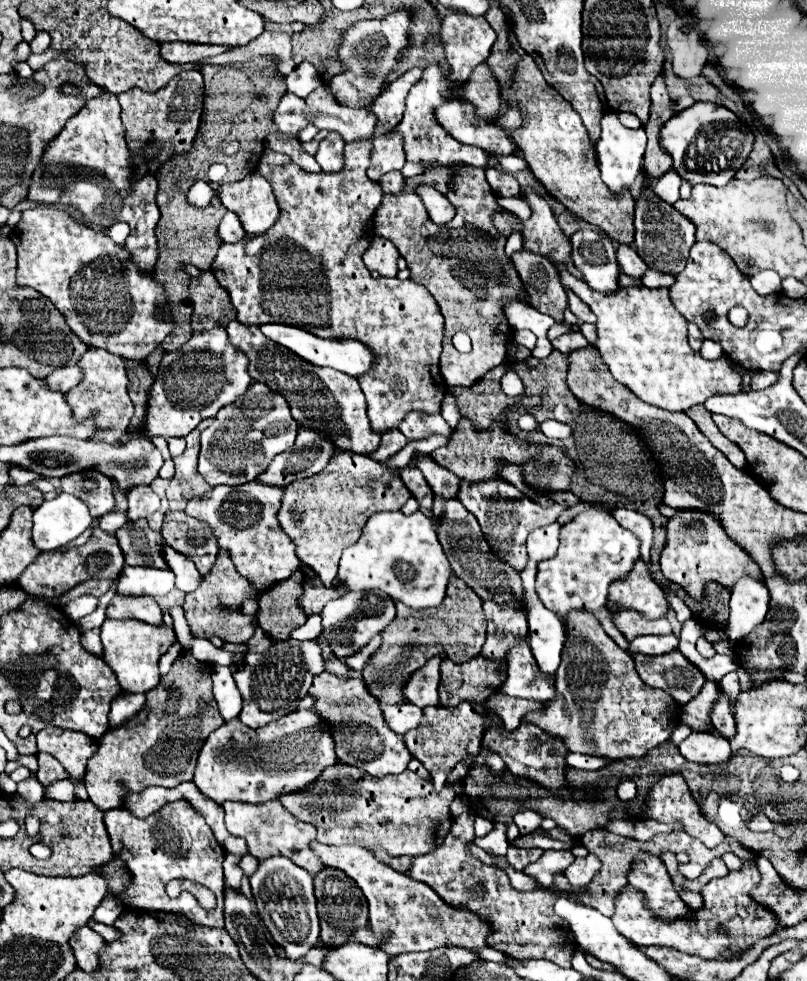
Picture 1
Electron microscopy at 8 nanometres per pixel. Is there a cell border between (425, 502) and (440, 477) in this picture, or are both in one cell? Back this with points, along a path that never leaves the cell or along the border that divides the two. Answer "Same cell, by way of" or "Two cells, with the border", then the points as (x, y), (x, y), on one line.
Two cells, with the border (413, 463), (422, 471), (424, 478), (428, 481), (429, 487), (432, 489), (433, 499), (435, 502)

